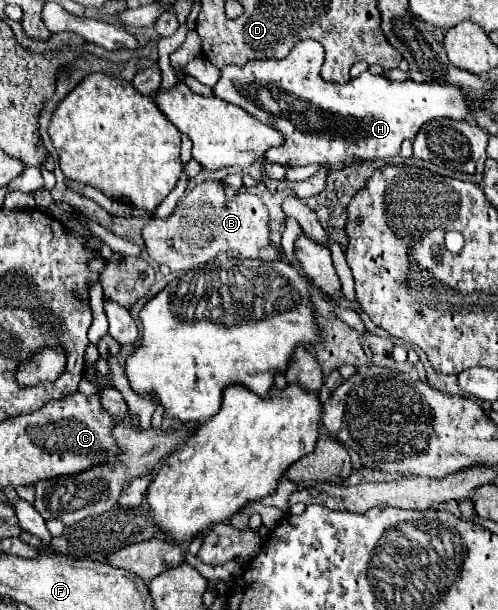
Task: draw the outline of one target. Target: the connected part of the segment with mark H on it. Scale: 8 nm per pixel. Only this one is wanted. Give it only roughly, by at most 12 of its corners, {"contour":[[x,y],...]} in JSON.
{"contour":[[302,40],[226,66],[214,94],[280,130],[284,166],[398,156],[434,118],[470,118],[460,86],[320,76]]}

